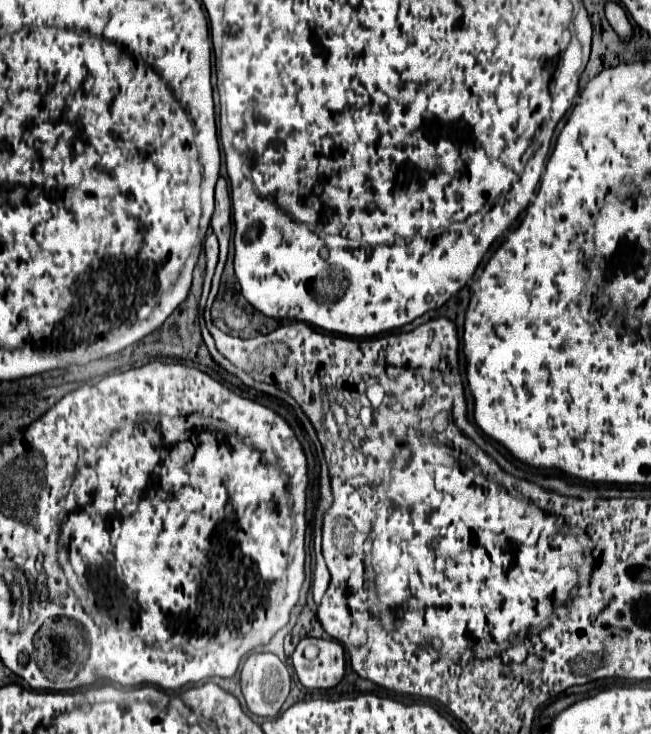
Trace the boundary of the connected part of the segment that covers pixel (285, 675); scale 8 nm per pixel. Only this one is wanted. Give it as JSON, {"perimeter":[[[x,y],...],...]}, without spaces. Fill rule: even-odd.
{"perimeter":[[[253,652],[241,668],[241,690],[251,714],[277,716],[289,696],[291,676],[287,666],[271,652]]]}

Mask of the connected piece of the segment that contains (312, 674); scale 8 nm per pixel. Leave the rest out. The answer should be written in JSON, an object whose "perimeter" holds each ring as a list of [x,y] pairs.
{"perimeter":[[[303,638],[291,660],[299,682],[309,690],[333,688],[345,674],[345,650],[337,640]]]}

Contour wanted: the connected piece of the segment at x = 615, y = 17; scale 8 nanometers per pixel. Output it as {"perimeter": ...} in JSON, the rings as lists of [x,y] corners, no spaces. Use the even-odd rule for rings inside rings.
{"perimeter":[[[611,2],[611,4],[607,4],[605,14],[607,14],[607,20],[609,20],[609,24],[613,26],[613,30],[619,34],[619,38],[621,38],[623,42],[629,42],[629,40],[633,38],[633,28],[631,28],[631,24],[629,24],[623,8],[621,8],[619,4],[613,4],[613,2]]]}

